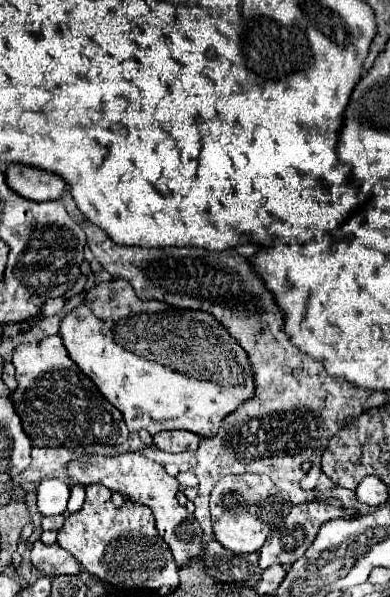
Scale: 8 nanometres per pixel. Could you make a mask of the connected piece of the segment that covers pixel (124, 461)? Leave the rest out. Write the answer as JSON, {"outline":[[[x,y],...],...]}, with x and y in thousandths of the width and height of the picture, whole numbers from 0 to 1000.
{"outline":[[[326,755],[326,759],[295,762],[295,765],[208,762],[172,776],[172,796],[197,812],[223,816],[233,809],[259,809],[259,812],[279,816],[285,822],[305,822],[305,826],[326,829],[336,839],[346,839],[356,846],[387,849],[387,856],[397,863],[403,889],[418,899],[418,906],[433,913],[459,950],[479,946],[495,933],[515,930],[515,896],[521,893],[515,893],[505,873],[479,859],[479,853],[459,846],[459,839],[454,839],[459,809],[449,799],[428,796],[428,789],[413,776],[397,776],[346,755]]]}

